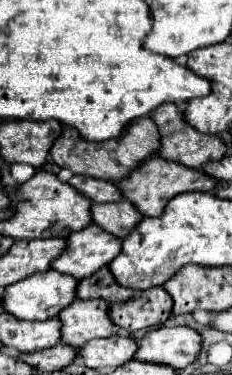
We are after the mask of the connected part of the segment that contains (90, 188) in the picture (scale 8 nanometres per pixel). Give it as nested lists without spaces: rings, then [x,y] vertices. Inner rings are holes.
[[[73,176],[69,180],[75,188],[79,188],[91,202],[119,202],[123,200],[123,192],[117,188],[117,184],[109,180],[99,180],[99,178],[87,178],[87,176]]]

